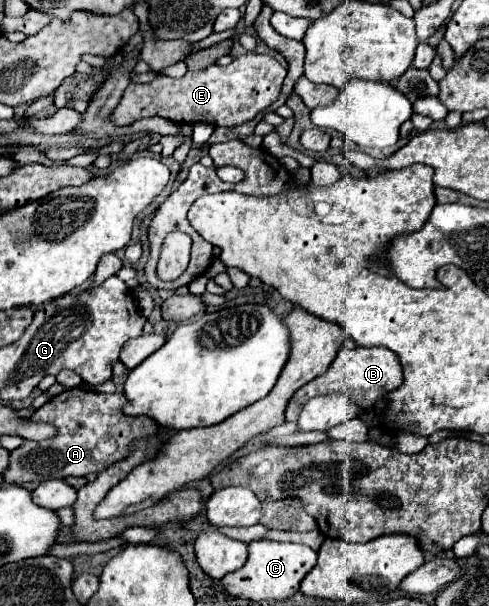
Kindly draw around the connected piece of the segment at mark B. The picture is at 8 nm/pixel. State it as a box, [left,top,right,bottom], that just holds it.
[287,347,403,421]

